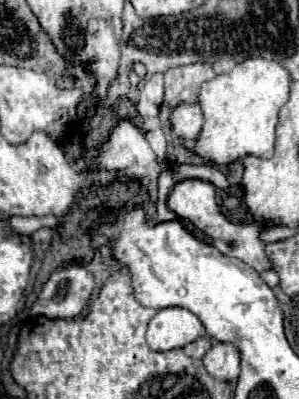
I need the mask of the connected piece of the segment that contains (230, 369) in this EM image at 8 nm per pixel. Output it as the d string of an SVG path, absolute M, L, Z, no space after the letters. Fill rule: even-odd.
M214 343L202 361L206 371L218 381L232 381L240 373L240 351L234 343Z

